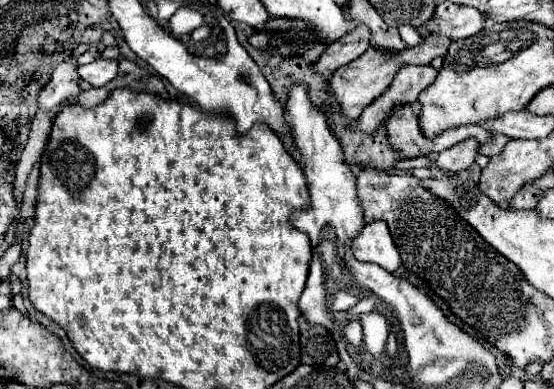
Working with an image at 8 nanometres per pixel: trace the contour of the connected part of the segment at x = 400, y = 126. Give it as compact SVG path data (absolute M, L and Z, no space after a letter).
M396 107L392 111L392 117L386 121L390 143L396 151L402 151L404 157L418 157L428 153L440 153L456 143L460 143L466 137L476 137L480 143L486 143L492 139L492 135L482 125L462 125L456 129L444 131L444 135L436 135L434 139L428 139L422 135L418 117L412 113L412 109Z

